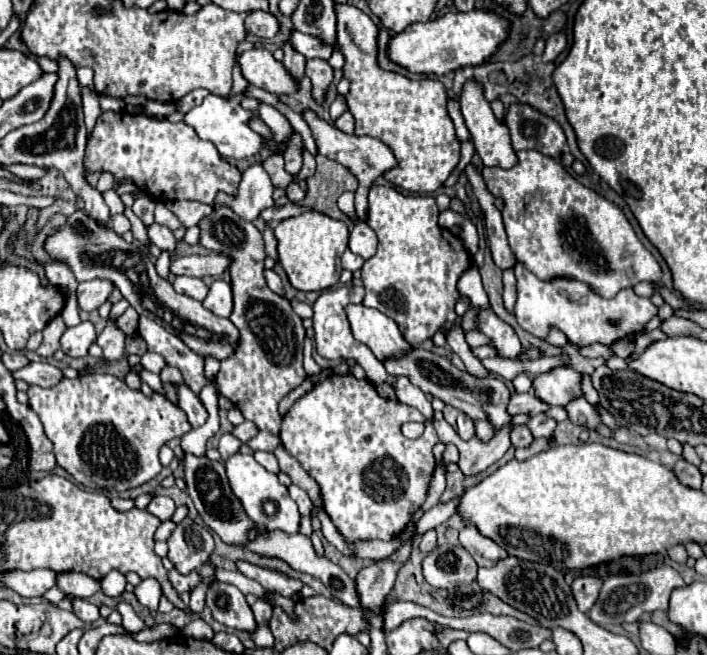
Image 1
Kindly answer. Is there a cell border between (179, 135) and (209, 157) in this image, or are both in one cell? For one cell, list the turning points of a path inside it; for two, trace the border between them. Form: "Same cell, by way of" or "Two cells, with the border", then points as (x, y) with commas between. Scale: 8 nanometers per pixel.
Same cell, by way of (194, 145)

